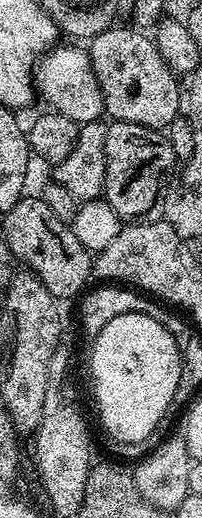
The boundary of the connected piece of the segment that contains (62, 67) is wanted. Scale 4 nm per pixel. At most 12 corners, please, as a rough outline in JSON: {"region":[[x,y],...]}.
{"region":[[73,43],[37,61],[37,91],[79,126],[106,111],[90,53]]}

